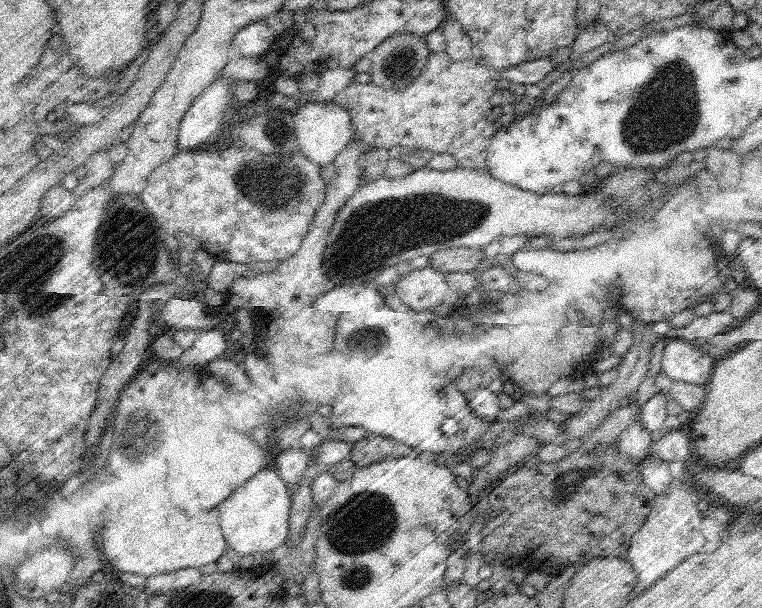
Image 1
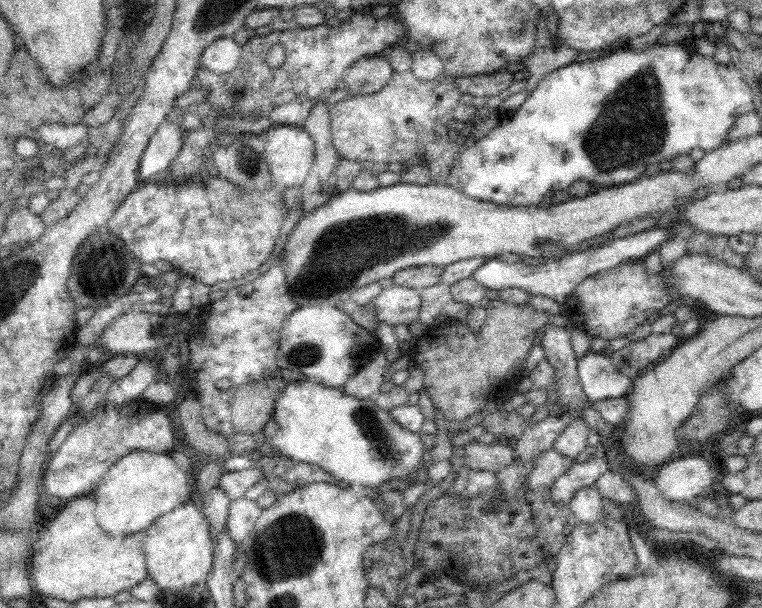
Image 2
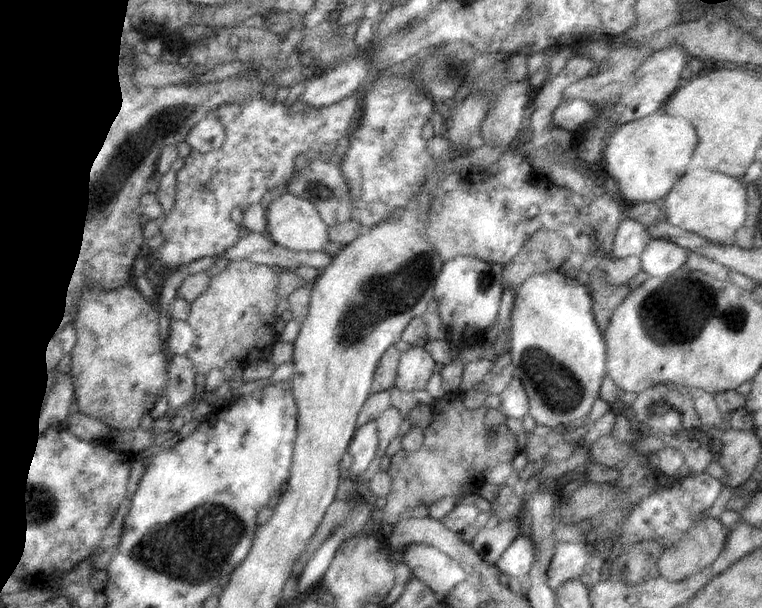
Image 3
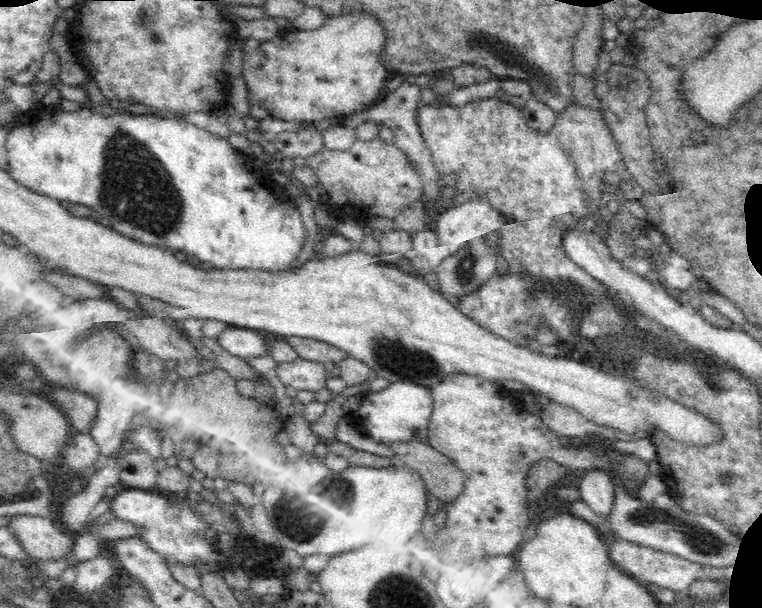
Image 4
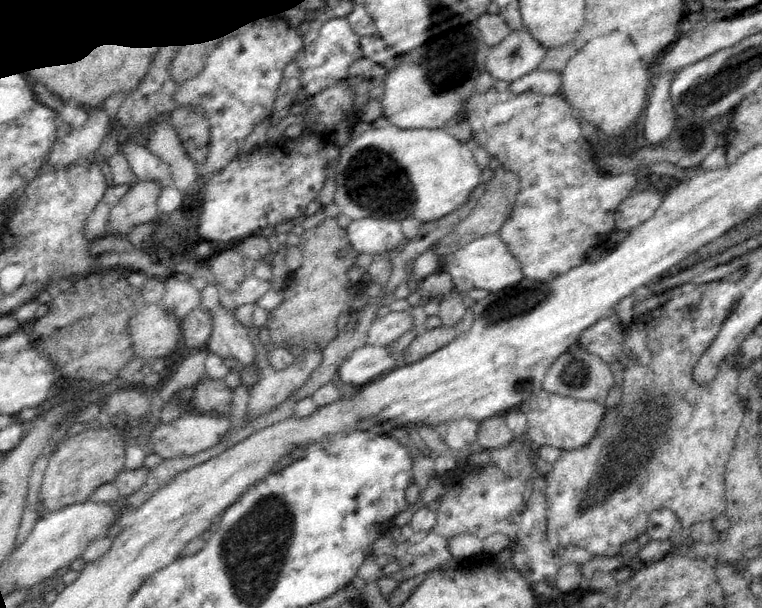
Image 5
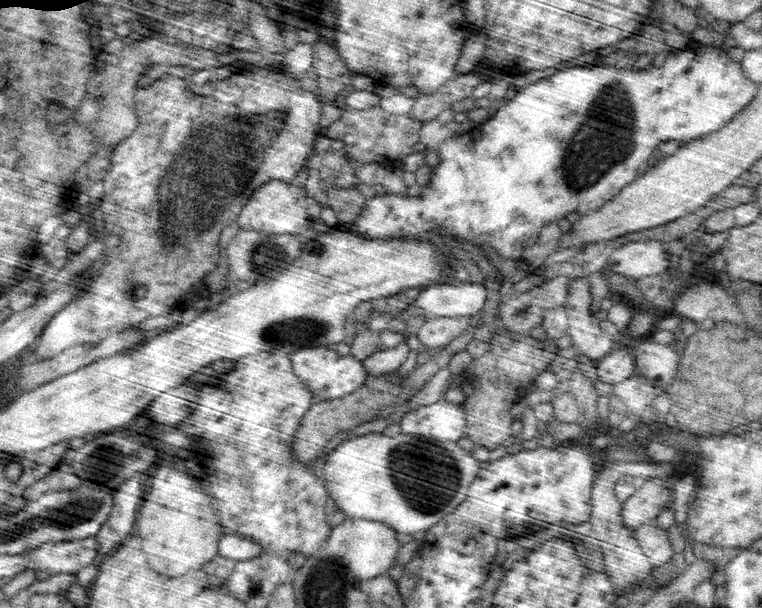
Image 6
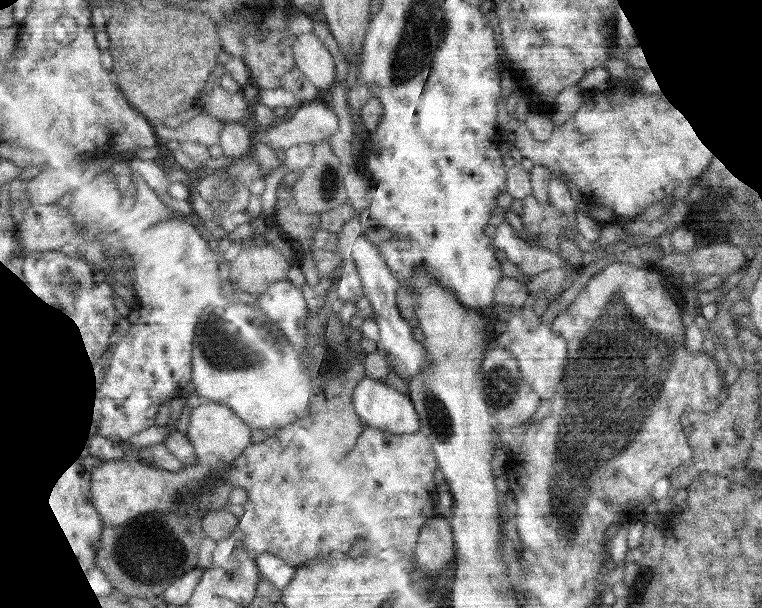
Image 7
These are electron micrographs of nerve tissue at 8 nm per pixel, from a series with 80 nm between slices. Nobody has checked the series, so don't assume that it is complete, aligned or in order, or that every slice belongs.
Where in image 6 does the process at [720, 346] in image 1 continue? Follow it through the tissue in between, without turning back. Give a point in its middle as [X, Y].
[615, 368]

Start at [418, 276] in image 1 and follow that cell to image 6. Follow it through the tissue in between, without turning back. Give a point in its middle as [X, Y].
[435, 333]

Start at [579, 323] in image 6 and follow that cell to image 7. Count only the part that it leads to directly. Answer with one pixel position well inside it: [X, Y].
[314, 122]

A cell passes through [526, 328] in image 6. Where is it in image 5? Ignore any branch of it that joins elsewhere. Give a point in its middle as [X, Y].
[274, 387]

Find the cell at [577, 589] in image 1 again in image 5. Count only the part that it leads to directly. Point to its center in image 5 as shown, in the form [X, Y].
[189, 60]

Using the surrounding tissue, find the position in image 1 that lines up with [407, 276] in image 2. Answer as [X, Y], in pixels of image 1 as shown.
[435, 261]

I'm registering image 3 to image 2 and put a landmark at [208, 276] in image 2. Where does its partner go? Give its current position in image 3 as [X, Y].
[429, 172]

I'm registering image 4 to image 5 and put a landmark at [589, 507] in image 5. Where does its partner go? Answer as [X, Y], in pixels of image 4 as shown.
[473, 145]

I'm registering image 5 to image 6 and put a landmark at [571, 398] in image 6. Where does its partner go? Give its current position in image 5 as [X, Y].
[243, 283]

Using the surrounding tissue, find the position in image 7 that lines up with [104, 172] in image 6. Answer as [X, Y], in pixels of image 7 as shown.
[671, 473]

